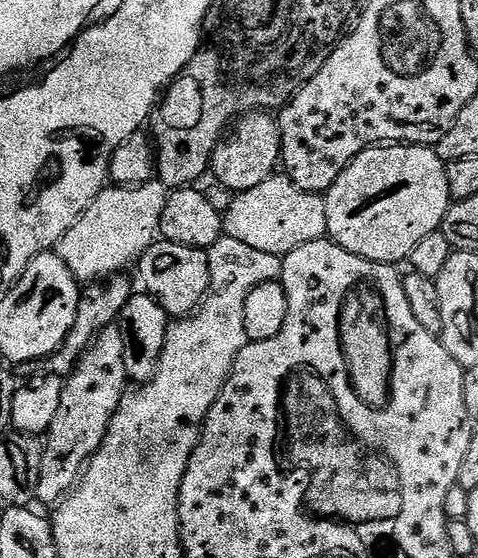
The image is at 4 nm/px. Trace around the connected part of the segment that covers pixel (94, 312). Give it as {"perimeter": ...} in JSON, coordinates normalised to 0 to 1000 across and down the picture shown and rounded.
{"perimeter":[[[255,489],[245,496],[228,500],[207,500],[182,513],[167,532],[167,547],[159,554],[159,575],[151,590],[142,590],[142,604],[123,618],[121,627],[98,643],[79,643],[73,651],[36,652],[33,665],[48,681],[61,683],[73,676],[90,672],[117,672],[123,676],[144,676],[159,661],[163,645],[180,631],[192,613],[209,595],[228,586],[241,584],[251,568],[251,554],[268,547],[276,516],[272,516],[270,491]]]}

